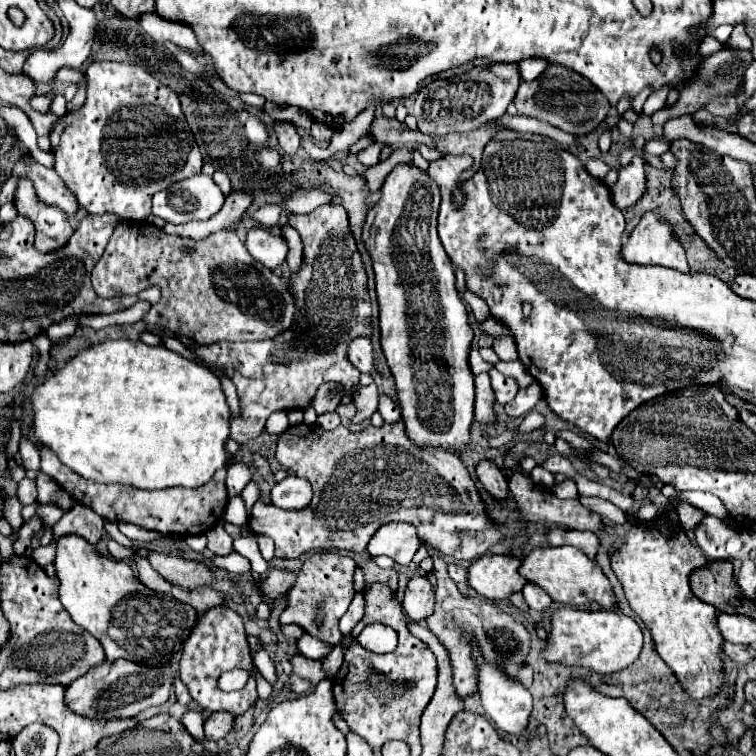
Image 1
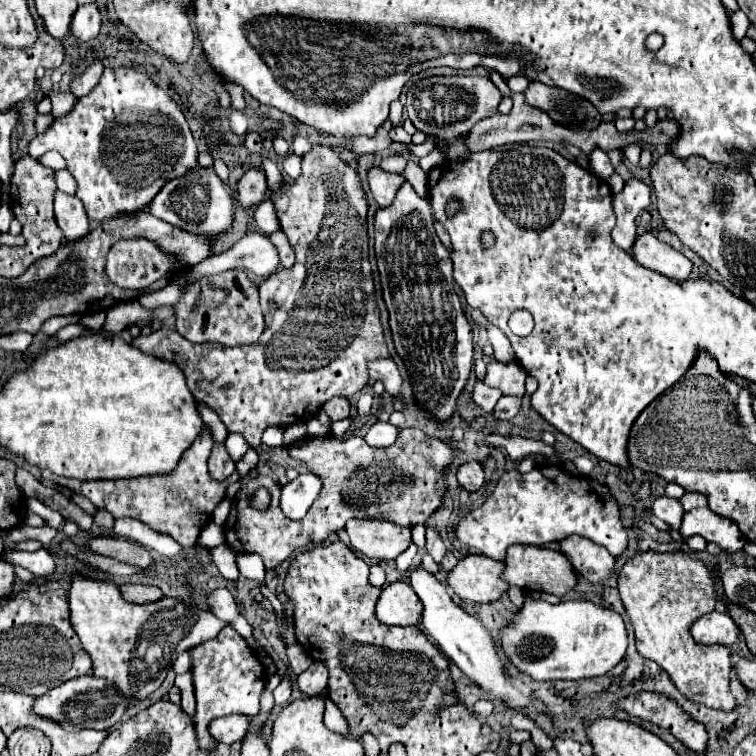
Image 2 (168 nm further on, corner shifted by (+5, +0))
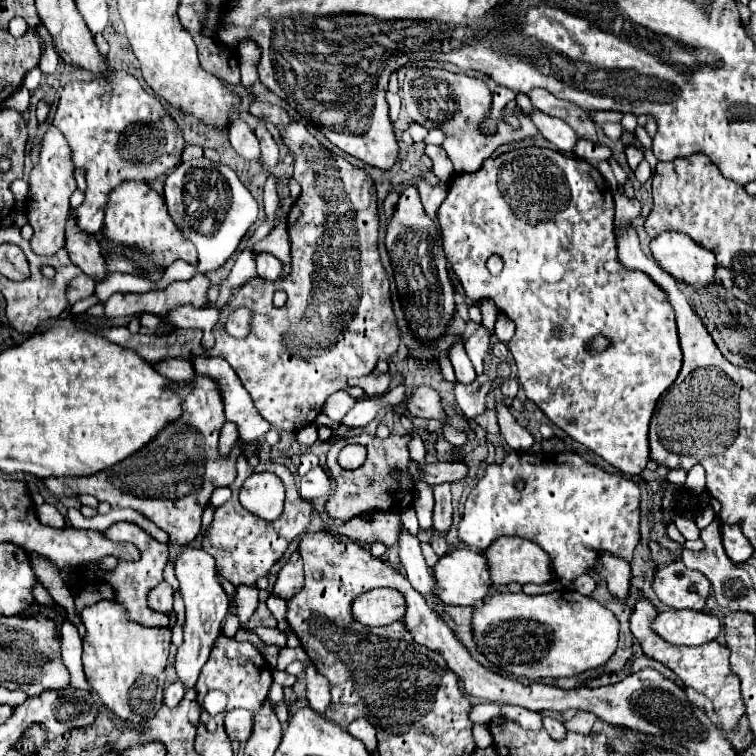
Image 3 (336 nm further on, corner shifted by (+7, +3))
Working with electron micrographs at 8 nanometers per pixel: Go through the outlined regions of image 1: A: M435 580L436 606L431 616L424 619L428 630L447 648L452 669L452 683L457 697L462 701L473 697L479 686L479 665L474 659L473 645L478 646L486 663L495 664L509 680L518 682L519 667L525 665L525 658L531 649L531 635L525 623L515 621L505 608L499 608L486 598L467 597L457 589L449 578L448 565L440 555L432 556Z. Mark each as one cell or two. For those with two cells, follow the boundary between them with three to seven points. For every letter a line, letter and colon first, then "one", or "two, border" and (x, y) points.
A: one

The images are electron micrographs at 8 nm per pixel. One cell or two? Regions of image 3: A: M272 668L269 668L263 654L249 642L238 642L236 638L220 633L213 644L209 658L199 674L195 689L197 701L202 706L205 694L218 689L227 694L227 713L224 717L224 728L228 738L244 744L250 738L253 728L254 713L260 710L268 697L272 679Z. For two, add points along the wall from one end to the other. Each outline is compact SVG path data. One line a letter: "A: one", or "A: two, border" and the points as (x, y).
A: two, border (227, 711), (240, 707), (248, 709), (253, 713)

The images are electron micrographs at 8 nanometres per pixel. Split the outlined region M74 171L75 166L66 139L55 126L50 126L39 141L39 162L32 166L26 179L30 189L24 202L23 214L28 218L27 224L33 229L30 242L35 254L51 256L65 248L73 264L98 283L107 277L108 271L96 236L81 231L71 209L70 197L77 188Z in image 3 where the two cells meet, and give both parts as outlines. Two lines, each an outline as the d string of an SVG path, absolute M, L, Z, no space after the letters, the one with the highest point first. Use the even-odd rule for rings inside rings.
M50 126L39 141L39 162L32 166L26 179L30 189L24 202L23 214L28 218L27 224L33 229L30 242L35 254L51 256L65 248L65 220L72 210L70 197L77 188L74 171L75 166L66 139L55 126Z
M72 210L69 211L65 220L65 249L73 264L98 283L107 277L108 271L96 239L96 236L89 235L89 232L81 231L76 216Z

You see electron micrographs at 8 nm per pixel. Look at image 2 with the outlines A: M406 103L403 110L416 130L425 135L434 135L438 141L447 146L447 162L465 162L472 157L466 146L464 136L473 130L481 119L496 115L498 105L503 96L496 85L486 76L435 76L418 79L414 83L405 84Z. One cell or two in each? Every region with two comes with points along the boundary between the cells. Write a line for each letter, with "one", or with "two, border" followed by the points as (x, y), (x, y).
A: one

